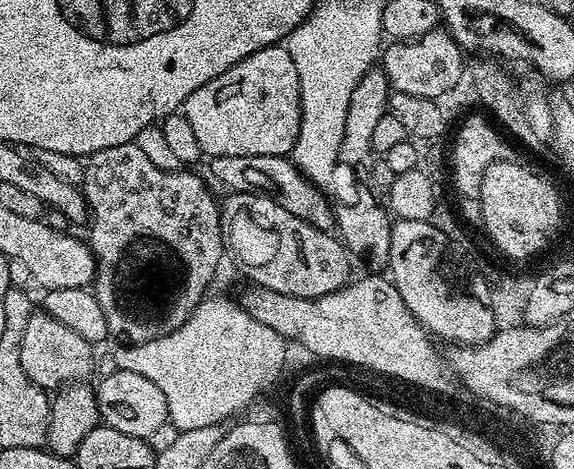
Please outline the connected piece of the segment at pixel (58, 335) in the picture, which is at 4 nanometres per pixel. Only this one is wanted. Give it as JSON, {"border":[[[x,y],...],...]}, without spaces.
{"border":[[[37,309],[27,321],[27,329],[23,332],[19,359],[23,361],[23,371],[35,386],[42,389],[61,389],[85,379],[84,375],[93,367],[93,351],[94,344],[79,337],[75,329],[67,329],[63,321],[57,321],[44,309]]]}

